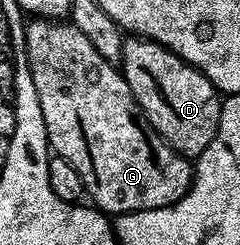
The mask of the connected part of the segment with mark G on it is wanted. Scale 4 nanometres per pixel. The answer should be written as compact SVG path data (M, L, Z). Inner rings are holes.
M50 19L31 20L26 26L26 54L28 55L28 63L32 71L32 83L36 83L36 99L40 99L40 111L44 119L49 148L57 156L62 157L68 163L72 163L72 167L76 167L76 171L86 188L86 197L92 202L93 208L100 209L107 215L148 211L156 207L168 207L172 203L176 203L189 191L190 184L194 182L194 171L191 162L183 157L181 153L176 152L171 145L167 144L161 146L162 153L154 153L154 145L150 142L151 134L148 132L147 126L140 120L138 100L132 95L125 77L122 76L121 72L111 62L103 59L100 51L96 51L96 47L92 47L92 43L88 43L88 38L75 25L55 23Z

